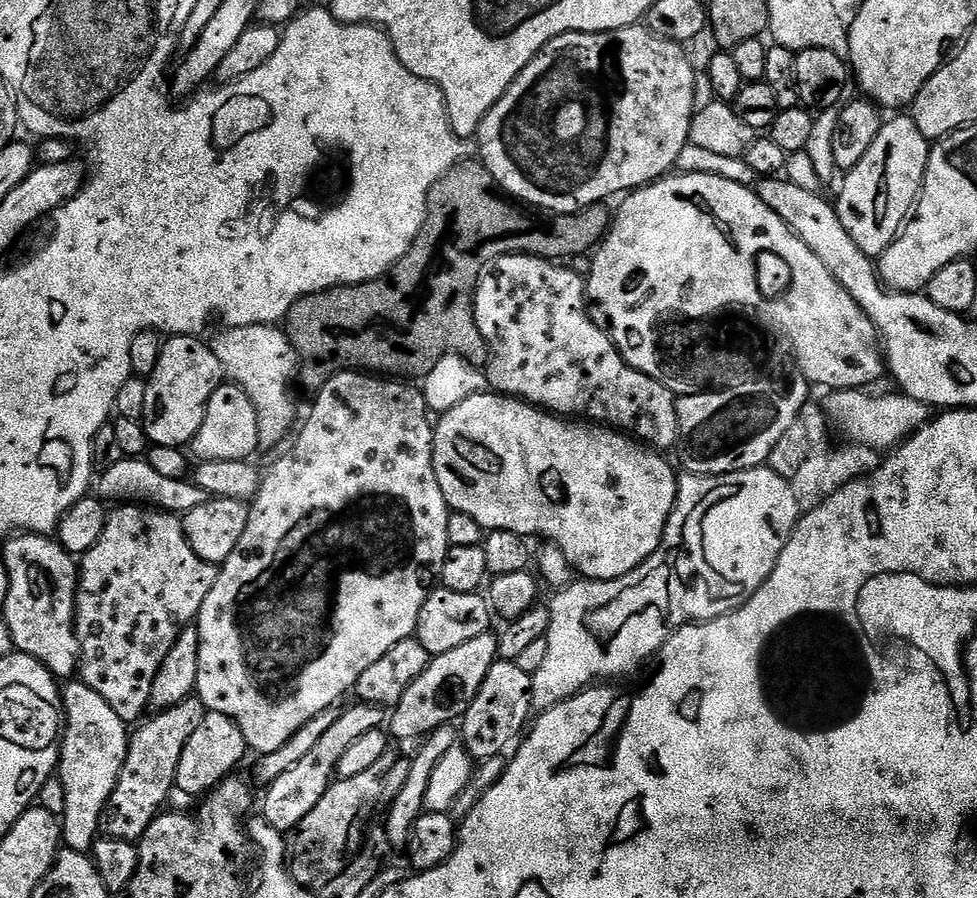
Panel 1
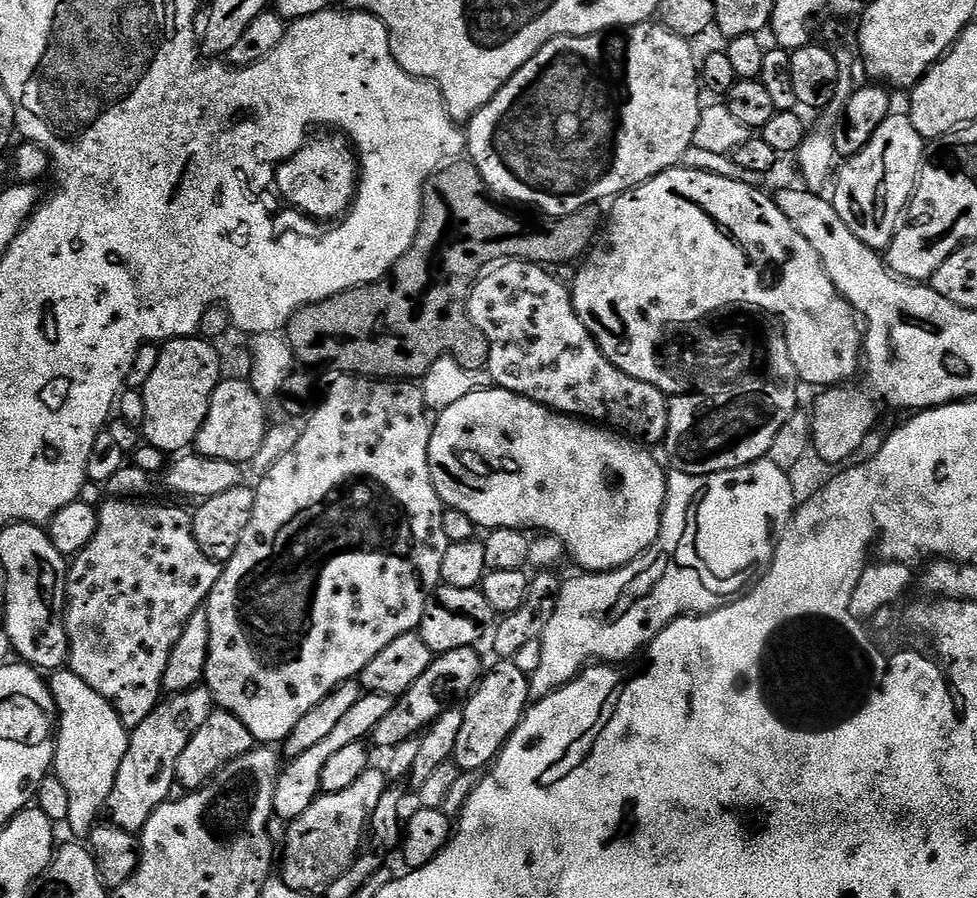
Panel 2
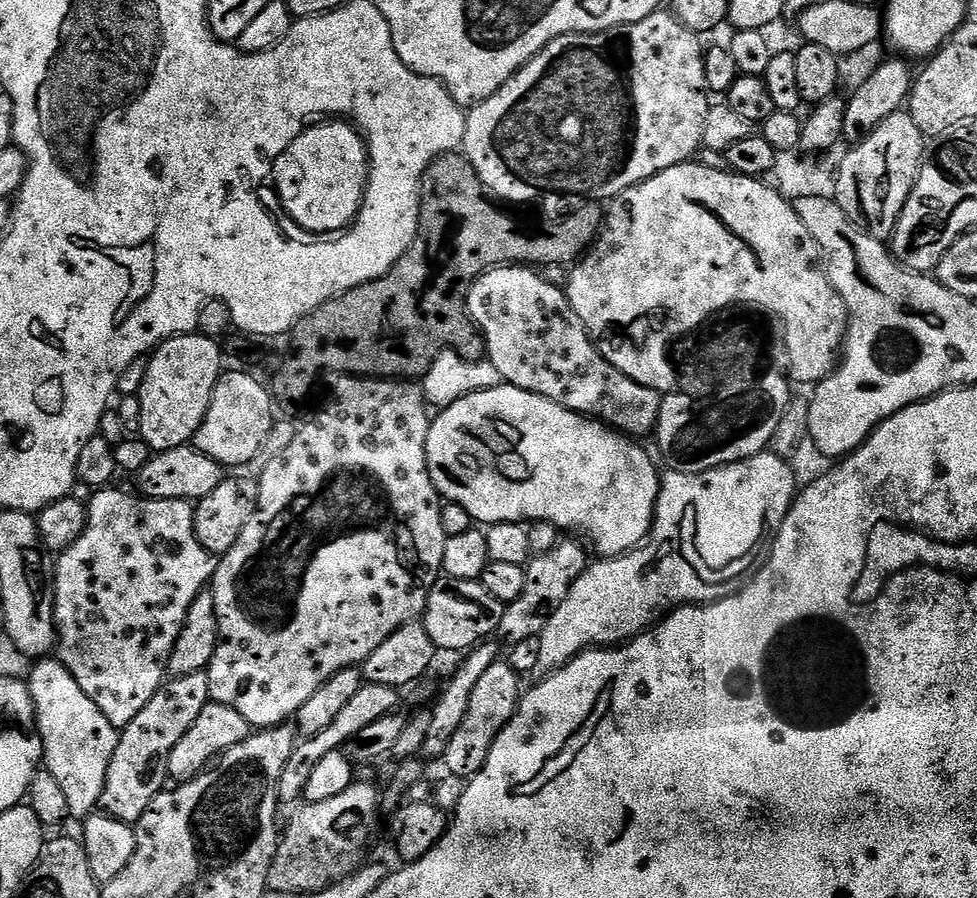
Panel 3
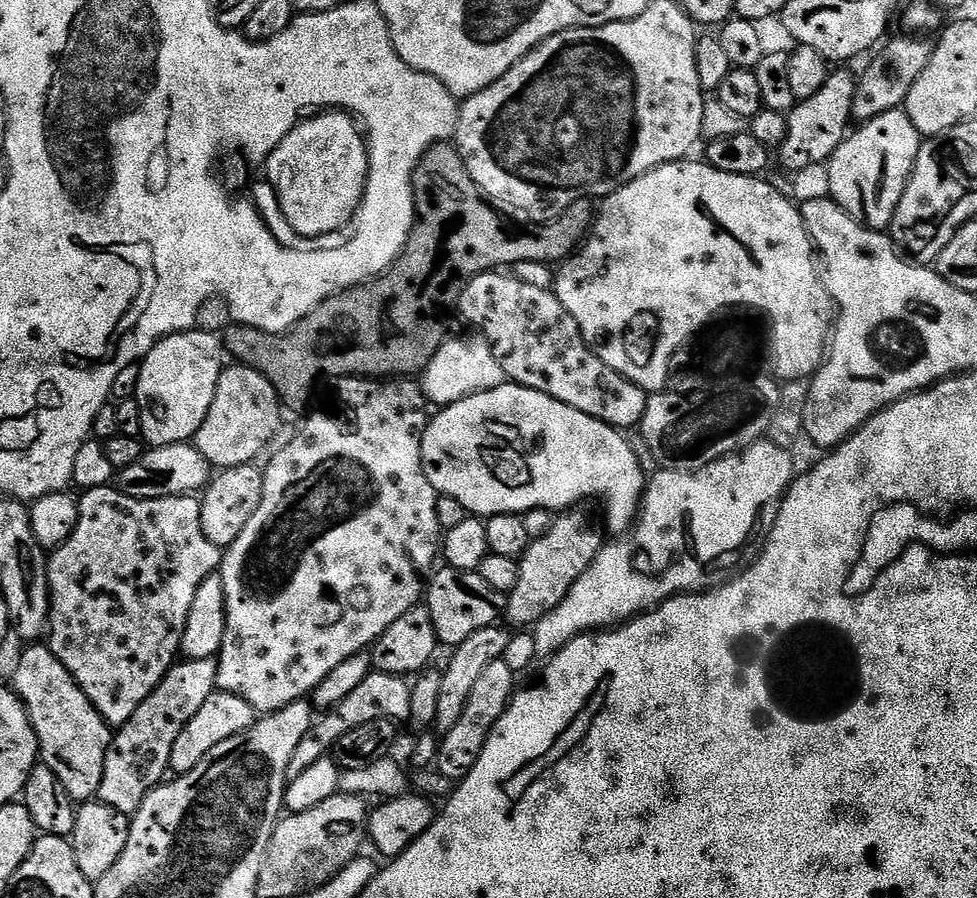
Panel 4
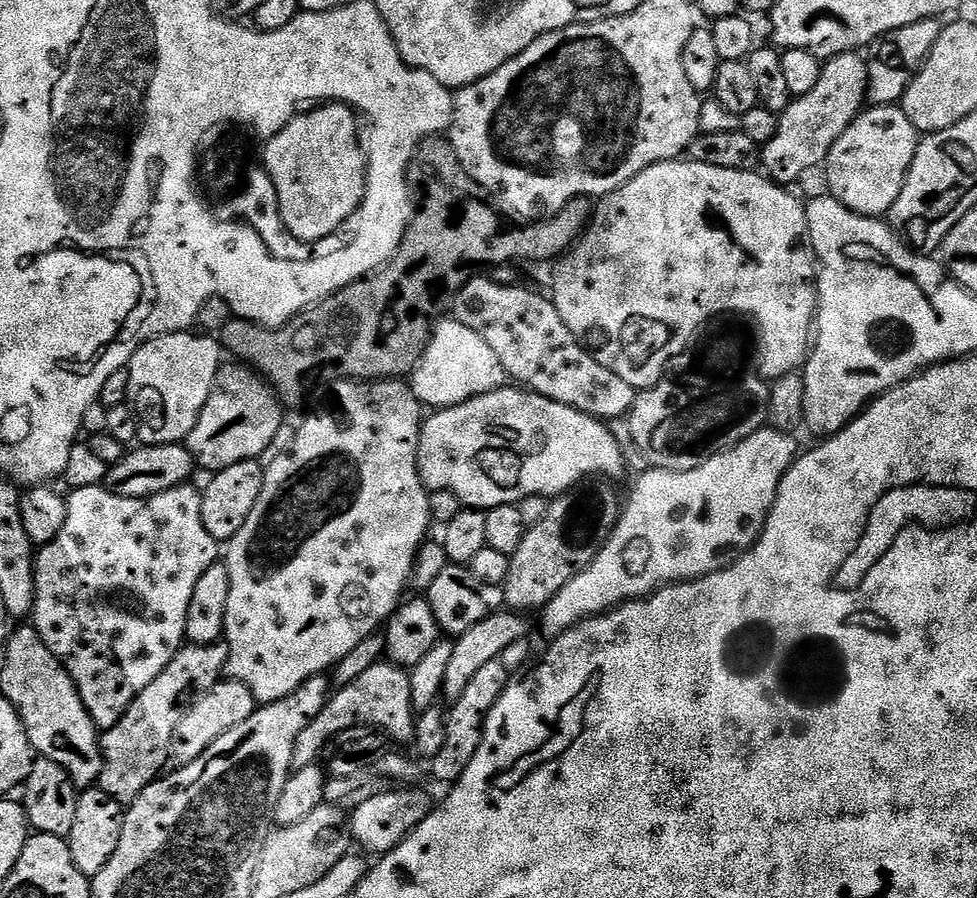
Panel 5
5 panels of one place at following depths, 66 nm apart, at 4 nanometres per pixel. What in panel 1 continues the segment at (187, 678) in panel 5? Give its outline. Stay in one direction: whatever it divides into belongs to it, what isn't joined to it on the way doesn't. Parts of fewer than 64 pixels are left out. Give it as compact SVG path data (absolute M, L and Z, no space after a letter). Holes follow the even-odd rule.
M189 698L152 714L156 716L149 715L131 733L126 762L118 774L118 782L100 819L100 832L103 835L133 842L139 842L143 838L149 826L161 815L168 795L176 788L178 758L182 758L182 750L190 734L198 730L205 711L199 698Z

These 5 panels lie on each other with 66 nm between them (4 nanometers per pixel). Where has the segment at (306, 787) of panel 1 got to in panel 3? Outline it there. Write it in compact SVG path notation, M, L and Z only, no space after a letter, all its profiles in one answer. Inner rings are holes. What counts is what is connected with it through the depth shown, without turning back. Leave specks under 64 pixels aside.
M365 682L358 690L358 694L354 694L354 698L350 698L350 703L338 713L338 718L334 718L334 722L330 722L330 726L326 726L326 730L322 730L322 734L314 734L297 743L296 748L290 754L290 762L286 762L286 766L282 770L279 799L281 801L296 799L299 801L304 795L306 781L310 779L314 766L318 766L318 762L322 758L326 758L326 754L341 751L344 743L350 738L354 738L354 734L358 734L358 730L366 730L366 726L370 726L370 722L378 722L378 718L389 715L395 709L392 707L399 702L400 696L401 693L390 686L378 686Z

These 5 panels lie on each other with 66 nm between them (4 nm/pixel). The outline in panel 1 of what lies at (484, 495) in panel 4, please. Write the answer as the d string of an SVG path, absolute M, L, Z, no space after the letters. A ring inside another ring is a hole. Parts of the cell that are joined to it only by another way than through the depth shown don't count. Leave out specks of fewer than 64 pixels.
M485 390L479 396L471 396L454 406L450 411L439 417L432 437L432 457L434 458L434 474L438 478L438 486L442 486L442 494L446 498L449 509L462 514L470 514L474 522L478 522L486 530L498 532L513 532L525 538L541 536L544 542L551 542L559 546L562 554L566 554L573 569L586 580L613 580L630 574L646 558L650 558L658 550L662 542L662 534L668 525L670 514L676 505L676 495L680 489L678 472L675 472L659 451L637 442L633 437L607 426L597 426L592 422L573 422L568 418L561 418L535 404L517 400L514 396L493 394Z

